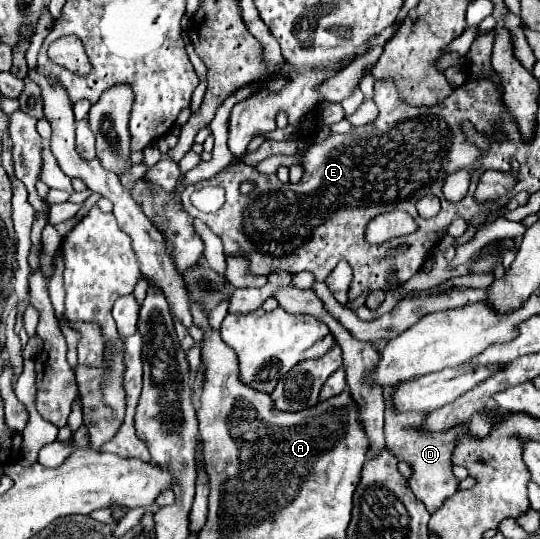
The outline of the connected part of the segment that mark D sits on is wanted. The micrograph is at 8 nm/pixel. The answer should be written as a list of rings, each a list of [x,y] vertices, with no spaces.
[[[385,387],[383,395],[385,395],[385,439],[387,439],[387,449],[389,453],[393,453],[399,461],[405,461],[411,465],[413,473],[407,479],[409,489],[413,491],[413,495],[425,503],[429,513],[435,513],[445,499],[449,499],[453,493],[457,493],[459,481],[453,477],[451,473],[451,453],[455,447],[455,437],[459,433],[463,433],[467,429],[467,423],[457,425],[445,433],[421,433],[415,427],[419,427],[425,419],[425,415],[421,413],[395,413],[393,405],[391,405],[391,395],[397,387]]]

